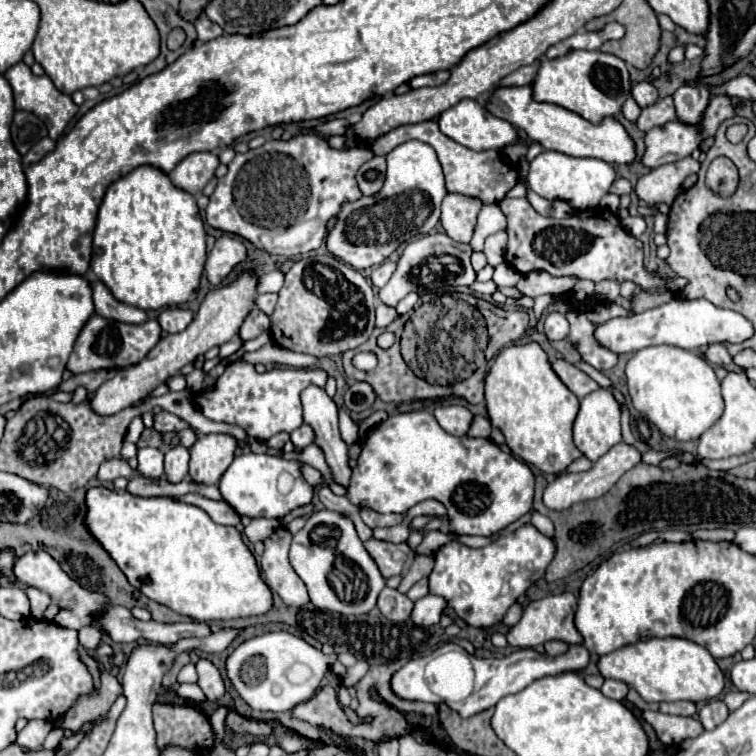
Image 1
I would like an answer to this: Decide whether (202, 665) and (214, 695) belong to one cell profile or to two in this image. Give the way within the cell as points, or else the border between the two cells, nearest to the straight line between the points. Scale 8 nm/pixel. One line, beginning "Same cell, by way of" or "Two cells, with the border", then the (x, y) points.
Same cell, by way of (212, 680)

